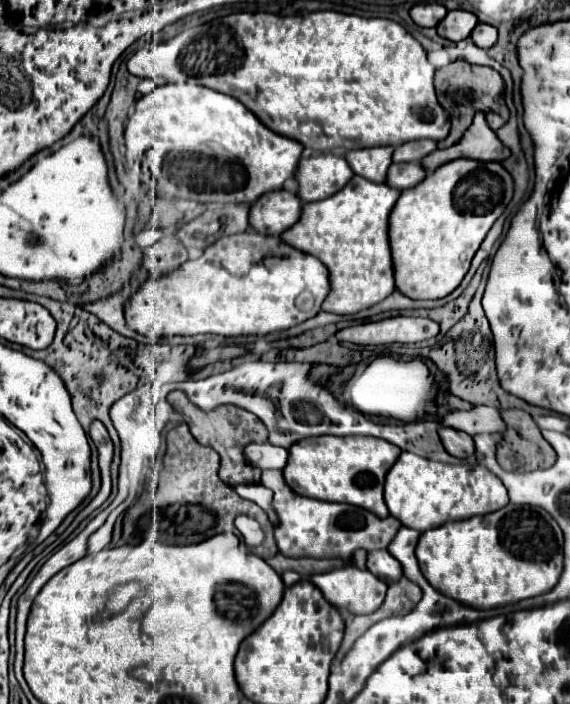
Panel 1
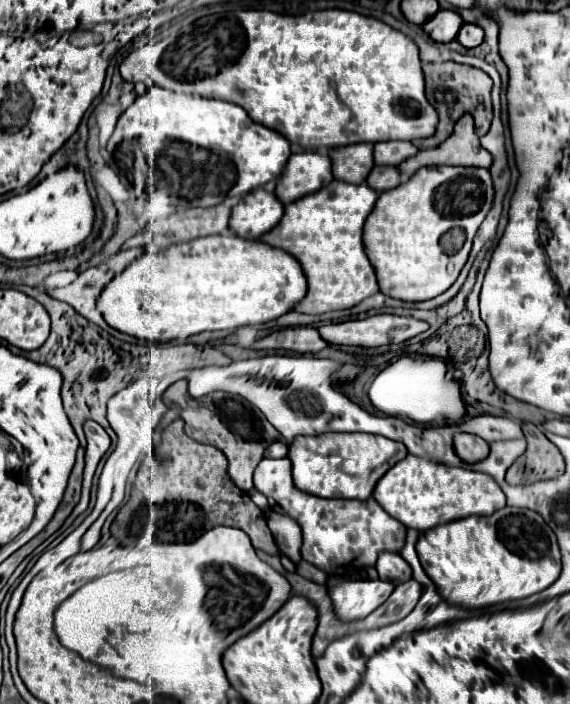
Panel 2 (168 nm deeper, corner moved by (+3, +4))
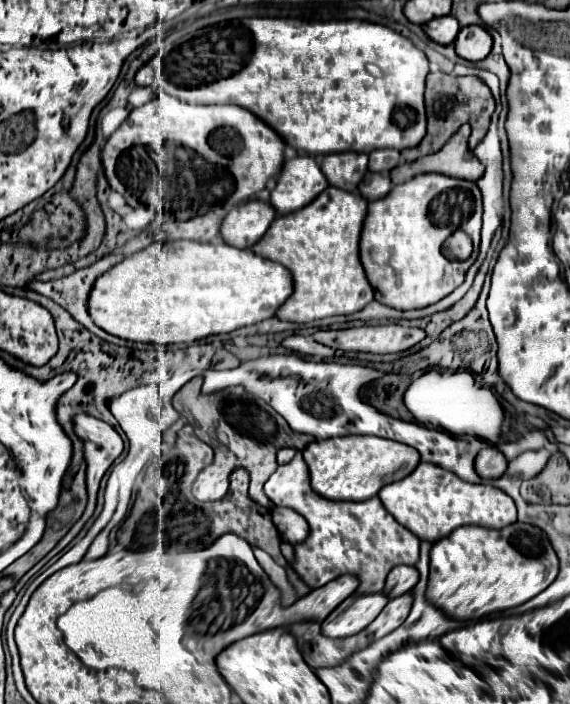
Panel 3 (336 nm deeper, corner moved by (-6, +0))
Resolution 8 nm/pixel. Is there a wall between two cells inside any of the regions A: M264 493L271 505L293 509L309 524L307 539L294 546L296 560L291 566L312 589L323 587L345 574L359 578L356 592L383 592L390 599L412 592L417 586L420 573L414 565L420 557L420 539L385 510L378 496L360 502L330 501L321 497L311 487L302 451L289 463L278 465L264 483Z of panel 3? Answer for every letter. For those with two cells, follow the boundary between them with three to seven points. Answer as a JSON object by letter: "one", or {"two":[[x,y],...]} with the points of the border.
{"A":{"two":[[413,566],[410,564],[397,564],[388,573],[382,591]]}}

